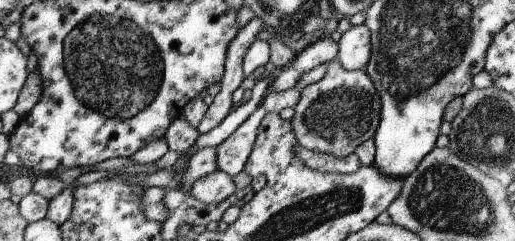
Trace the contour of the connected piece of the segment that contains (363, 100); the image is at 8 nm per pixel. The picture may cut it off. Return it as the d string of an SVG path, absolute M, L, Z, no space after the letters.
M335 58L326 64L325 74L323 75L323 77L321 77L321 79L319 79L319 81L313 83L312 85L307 85L306 87L303 87L303 91L301 91L299 100L297 101L297 103L295 103L293 110L295 111L295 113L293 113L293 117L291 117L291 119L289 120L290 129L293 133L293 137L295 137L295 140L297 141L298 146L313 152L331 155L337 159L352 154L352 152L357 148L357 145L360 145L366 140L373 138L378 122L380 121L381 113L380 99L377 96L377 93L375 92L375 89L366 73L363 70L345 70L343 69L343 67L341 67L341 65L339 65Z

